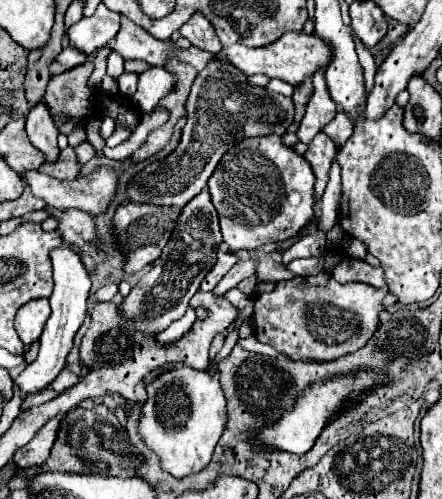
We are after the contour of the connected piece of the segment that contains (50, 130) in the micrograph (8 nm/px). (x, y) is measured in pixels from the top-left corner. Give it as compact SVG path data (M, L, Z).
M41 101L37 103L37 107L31 107L31 111L27 113L27 135L31 139L31 143L45 153L45 161L55 161L59 155L59 147L57 147L57 127L53 121L53 115L49 111L49 107Z

